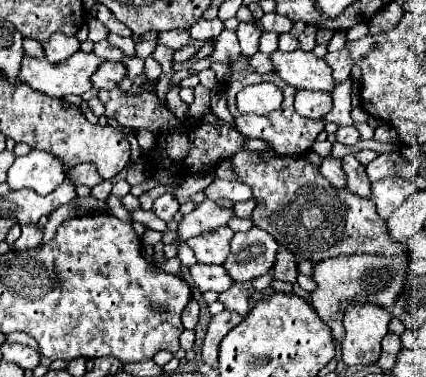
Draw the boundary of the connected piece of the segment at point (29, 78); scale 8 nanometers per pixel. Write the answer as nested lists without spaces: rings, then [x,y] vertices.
[[[78,51],[76,55],[72,55],[70,59],[66,59],[62,63],[50,63],[48,59],[36,59],[36,57],[24,55],[20,71],[18,71],[18,81],[32,87],[34,91],[40,91],[40,93],[46,93],[46,95],[58,97],[58,99],[62,99],[66,95],[82,95],[92,87],[90,77],[98,69],[100,63],[102,63],[102,59],[98,59],[94,53],[84,53],[84,51]]]

